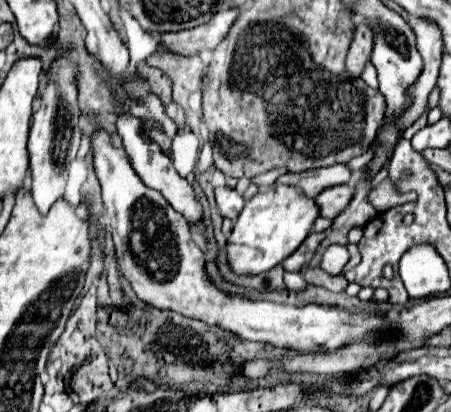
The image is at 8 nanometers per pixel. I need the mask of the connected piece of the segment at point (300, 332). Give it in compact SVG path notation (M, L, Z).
M94 128L90 140L94 148L94 170L102 184L106 218L112 238L116 238L118 268L142 302L220 326L244 340L268 342L276 348L288 350L316 350L316 346L332 346L332 350L336 350L336 346L356 342L356 338L376 338L376 334L390 324L388 318L376 314L348 314L348 310L320 304L292 306L252 302L244 296L236 296L214 286L204 268L204 252L194 242L184 216L176 214L160 192L148 188L140 180L130 166L124 148L112 144L104 130Z

